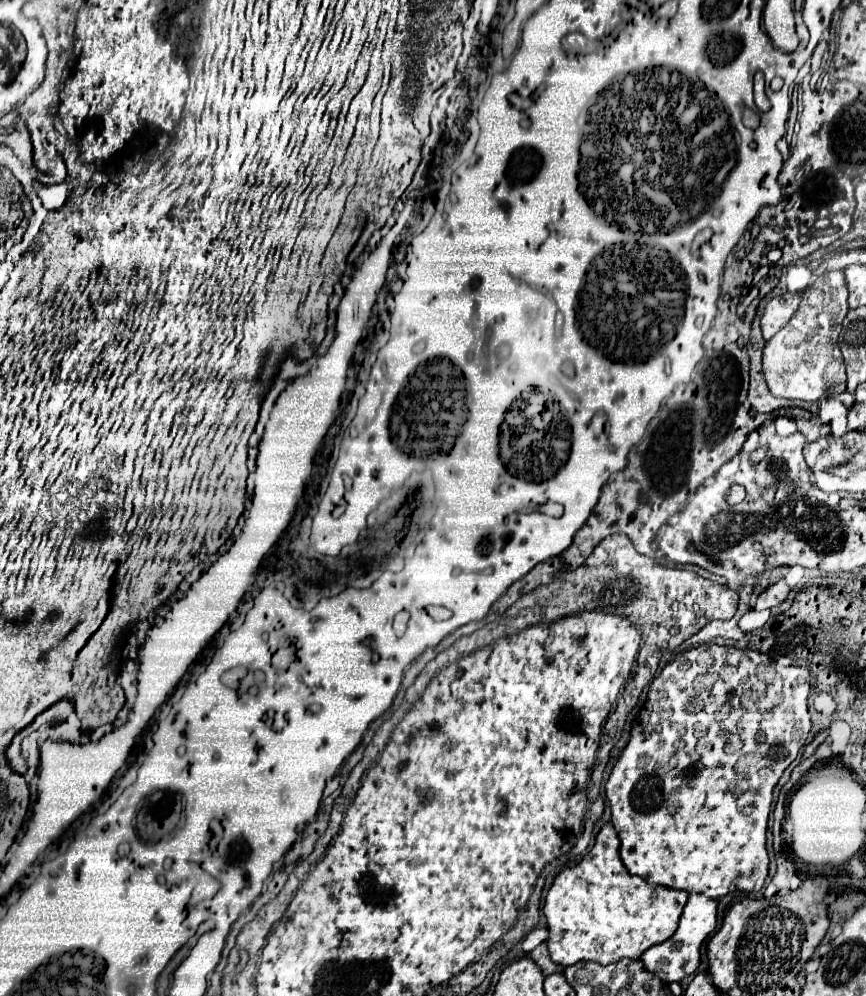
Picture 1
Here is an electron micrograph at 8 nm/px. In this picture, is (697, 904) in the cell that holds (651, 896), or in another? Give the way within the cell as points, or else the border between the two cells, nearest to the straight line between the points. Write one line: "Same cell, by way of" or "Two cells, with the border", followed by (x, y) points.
Two cells, with the border (640, 959), (650, 947), (659, 945), (674, 935), (676, 929), (678, 929), (679, 920), (686, 906), (689, 894)

